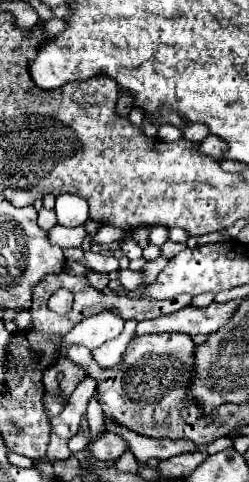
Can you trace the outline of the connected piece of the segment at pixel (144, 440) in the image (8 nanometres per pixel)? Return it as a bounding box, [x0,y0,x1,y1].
[104,418,196,464]

